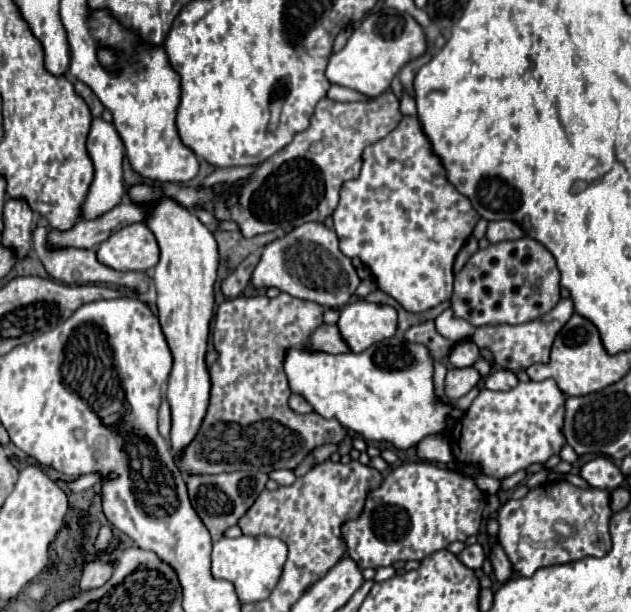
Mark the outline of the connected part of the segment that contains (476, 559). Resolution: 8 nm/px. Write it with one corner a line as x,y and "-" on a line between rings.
472,544
472,546
466,546
460,554
458,554
458,560
462,564
466,564
468,568
482,568
482,562
484,562
486,554
482,550
480,544

